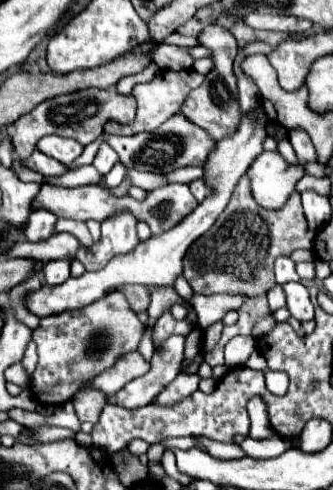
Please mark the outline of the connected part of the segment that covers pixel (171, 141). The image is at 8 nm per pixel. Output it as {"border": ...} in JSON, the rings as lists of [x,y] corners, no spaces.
{"border":[[[175,113],[153,133],[139,133],[139,135],[129,135],[129,137],[103,133],[97,141],[87,145],[83,155],[75,163],[71,163],[67,169],[92,164],[97,149],[103,141],[109,143],[117,151],[121,163],[127,169],[137,169],[137,171],[165,171],[167,173],[167,171],[173,171],[179,167],[197,167],[199,163],[205,163],[205,159],[211,155],[211,151],[215,151],[215,141],[211,137],[207,137],[207,131],[203,131],[201,127],[195,127],[195,123],[189,123],[189,119],[183,113]]]}

